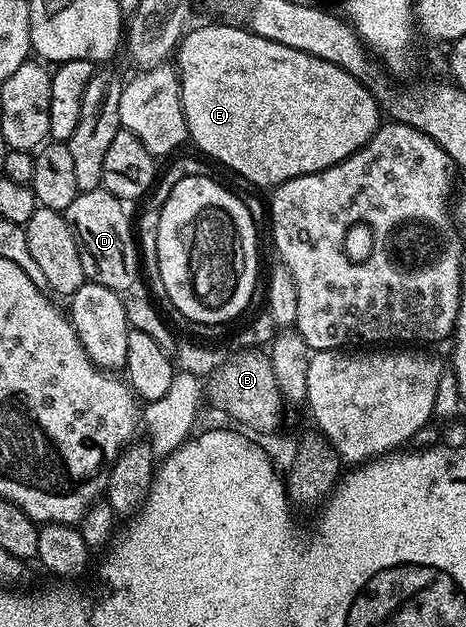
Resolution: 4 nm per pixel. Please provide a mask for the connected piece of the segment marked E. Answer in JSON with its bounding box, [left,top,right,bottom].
[176,25,380,188]

